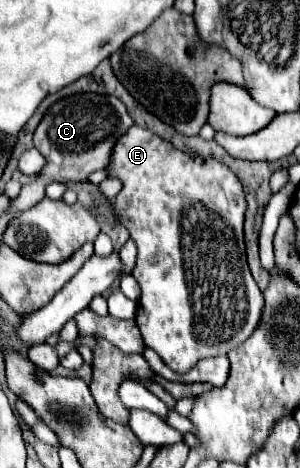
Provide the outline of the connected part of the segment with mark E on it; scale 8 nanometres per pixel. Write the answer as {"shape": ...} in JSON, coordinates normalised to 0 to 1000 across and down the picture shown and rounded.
{"shape":[[[443,267],[383,310],[377,318],[377,344],[363,348],[363,374],[397,378],[410,387],[410,404],[403,412],[383,421],[383,447],[403,464],[403,476],[423,485],[437,511],[457,524],[457,566],[443,575],[443,592],[457,596],[463,613],[470,613],[470,635],[463,635],[463,656],[457,656],[457,699],[477,716],[477,729],[490,741],[517,746],[530,754],[530,763],[543,767],[543,776],[583,793],[583,797],[623,797],[630,788],[643,788],[643,780],[657,780],[657,771],[690,767],[690,763],[723,763],[723,759],[757,759],[770,746],[783,746],[790,737],[803,737],[857,699],[863,682],[870,682],[870,660],[877,660],[877,626],[857,613],[837,579],[830,579],[830,562],[823,562],[823,545],[817,545],[817,502],[810,502],[810,472],[817,472],[817,451],[823,451],[823,429],[817,429],[817,408],[803,395],[803,382],[730,340],[717,335],[690,335],[677,340],[670,331],[643,331],[643,327],[617,327],[583,318],[563,301],[523,293],[517,284],[470,276],[463,267]]]}

